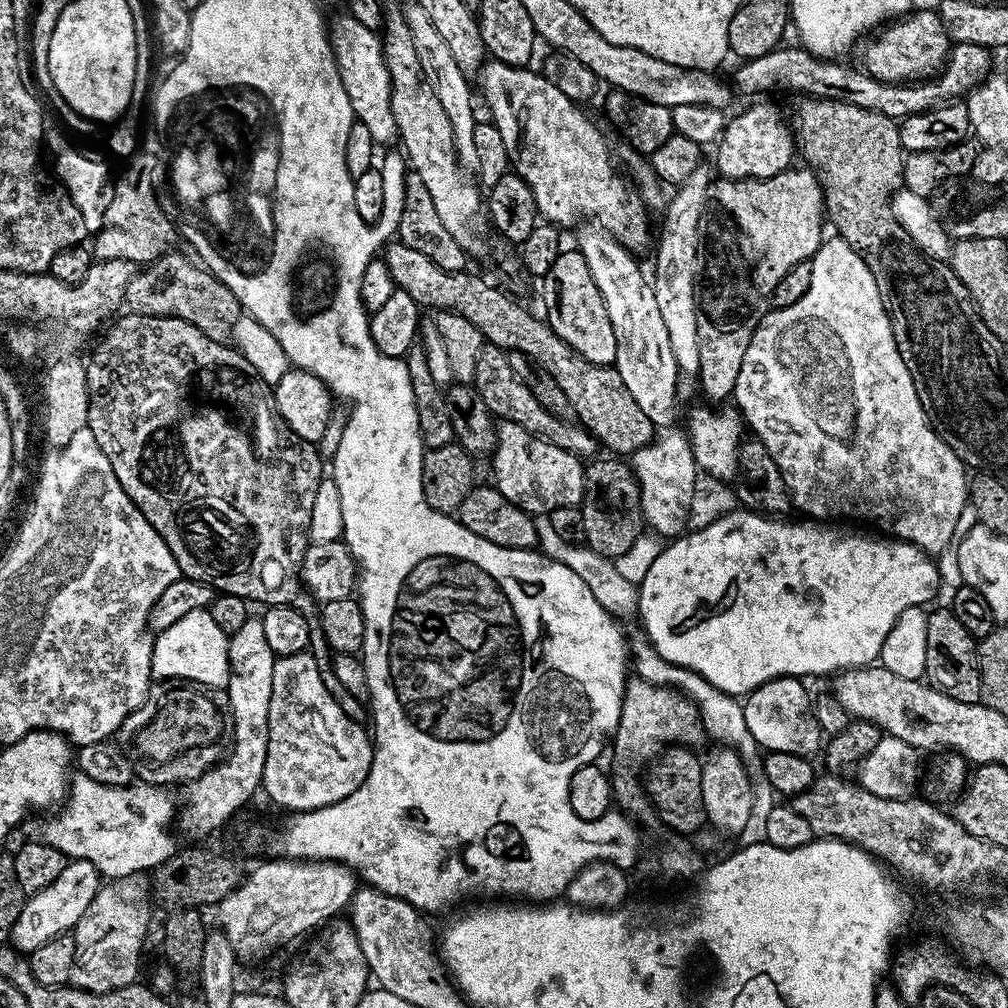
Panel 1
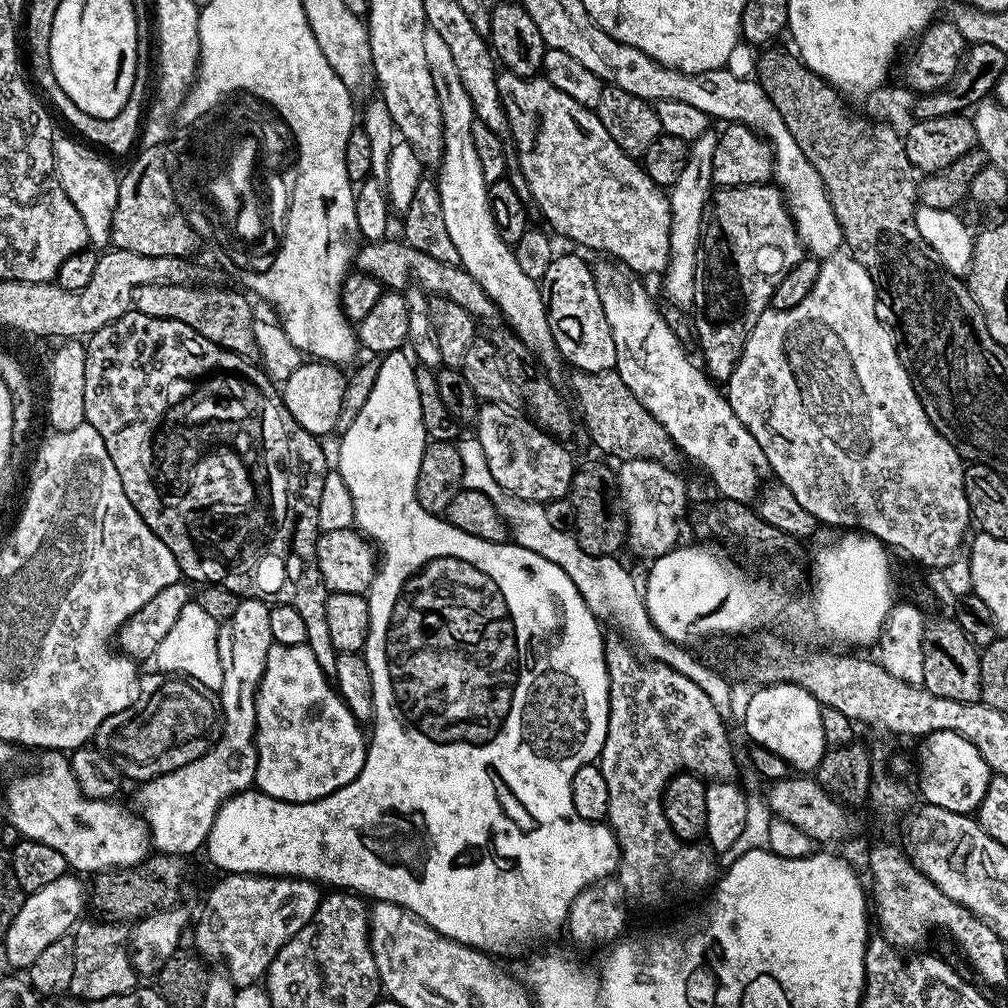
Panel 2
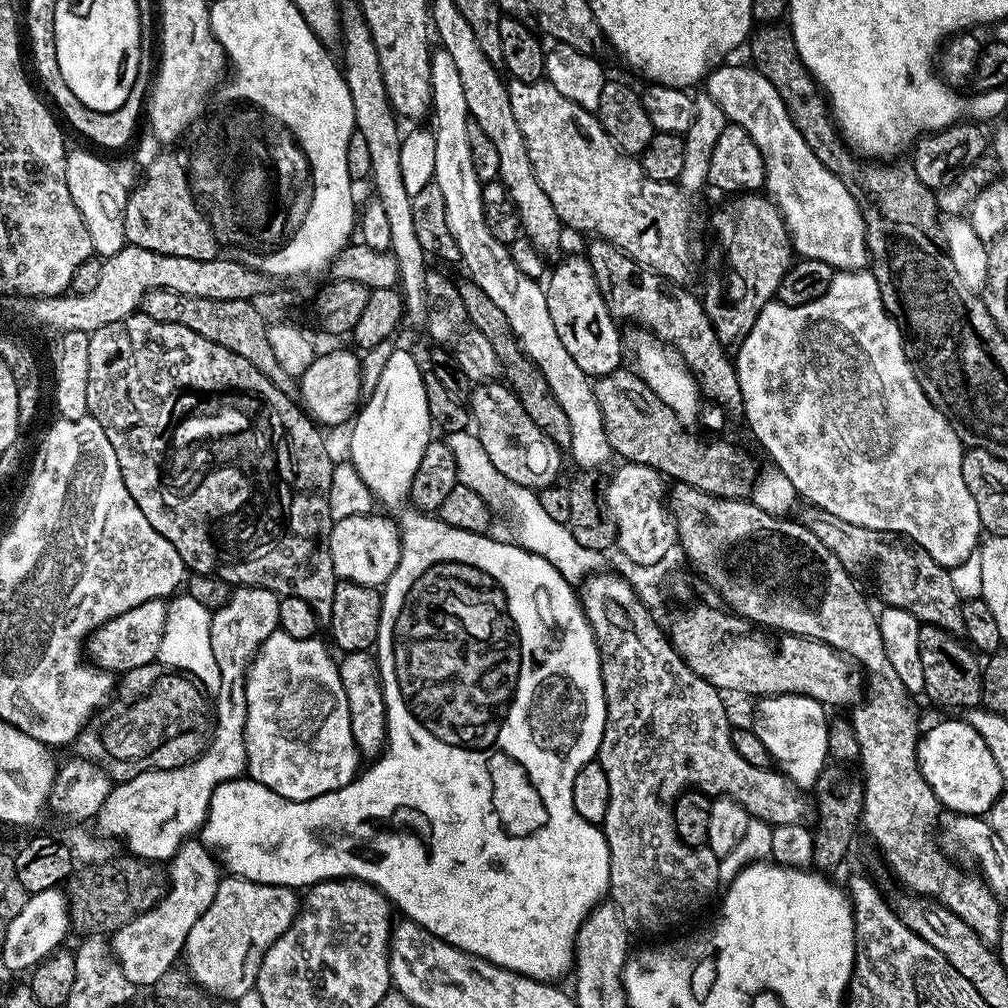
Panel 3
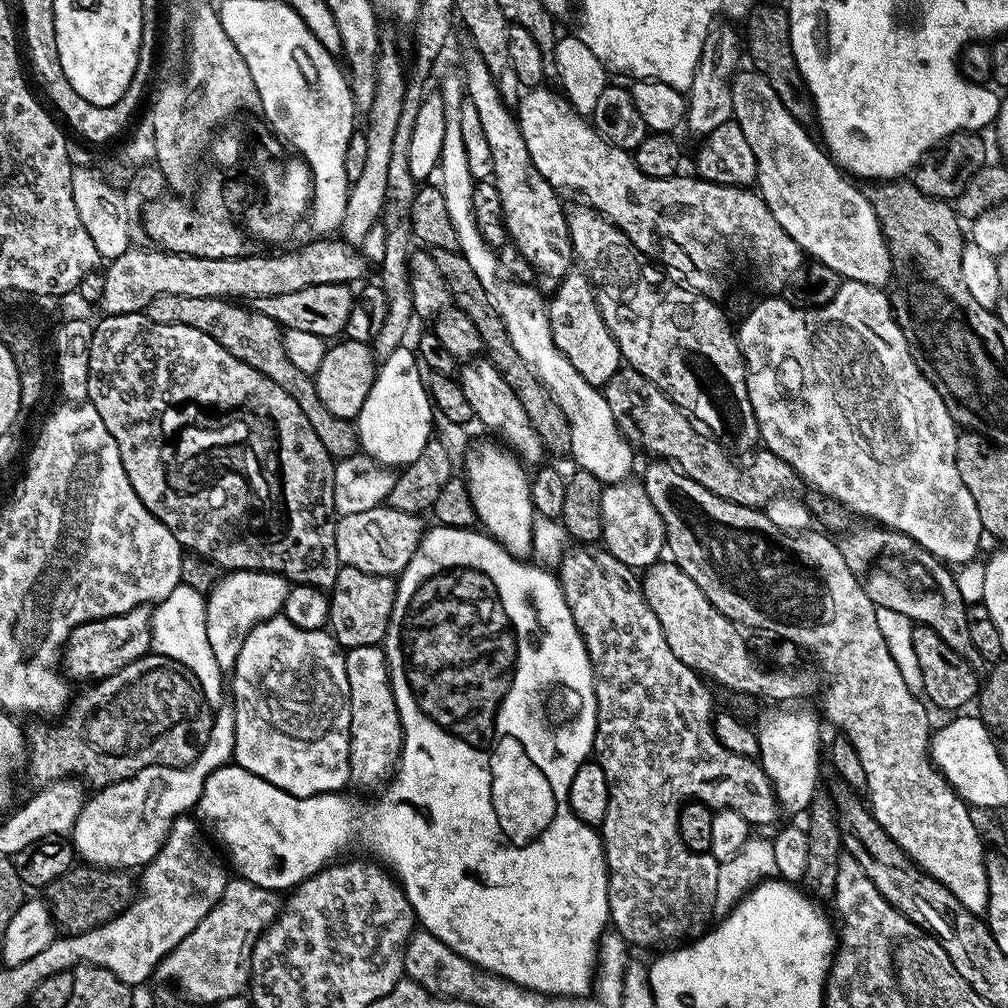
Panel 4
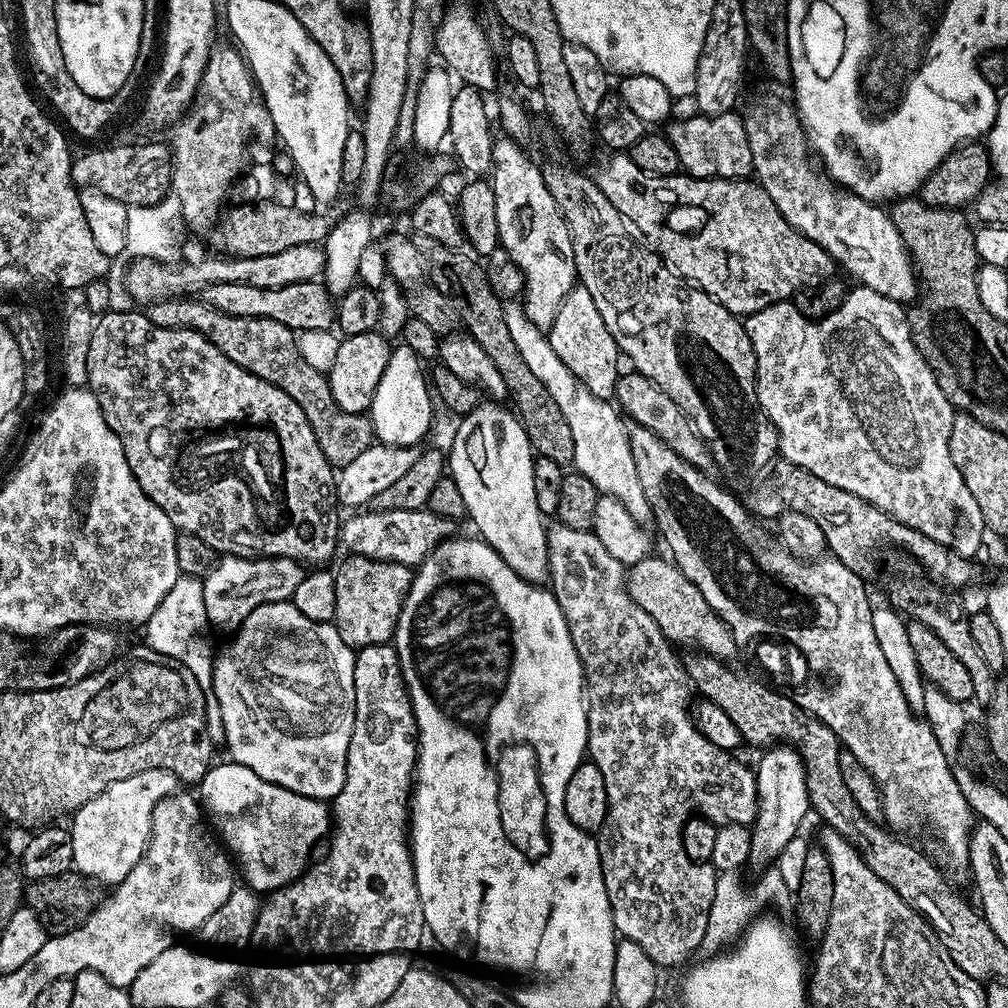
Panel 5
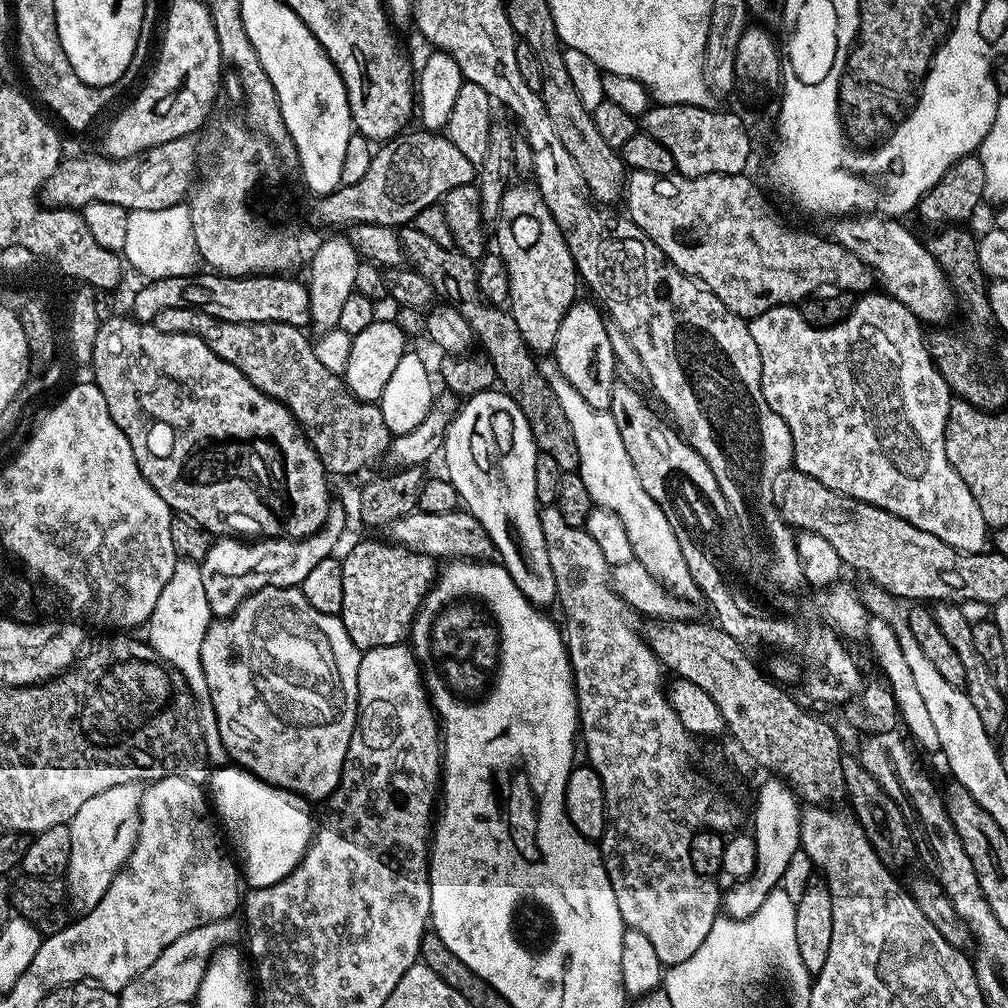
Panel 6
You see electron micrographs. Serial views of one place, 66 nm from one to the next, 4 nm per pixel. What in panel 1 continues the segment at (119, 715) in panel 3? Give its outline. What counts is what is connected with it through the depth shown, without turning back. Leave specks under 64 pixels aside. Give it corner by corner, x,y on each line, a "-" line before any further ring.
161,680
153,683
148,689
148,696
124,719
122,737
128,743
126,753
132,764
132,770
137,781
145,784
159,784
173,786
172,784
187,785
197,780
207,768
219,764
225,755
226,748
220,745
220,739
225,739
230,728
228,714
228,693
223,688
212,688
202,682
192,680

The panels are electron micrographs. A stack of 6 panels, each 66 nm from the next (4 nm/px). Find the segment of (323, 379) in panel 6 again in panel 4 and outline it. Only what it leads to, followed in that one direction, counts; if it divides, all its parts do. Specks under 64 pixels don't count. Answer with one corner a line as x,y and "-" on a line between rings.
162,294
154,298
154,302
147,304
143,313
162,326
175,324
194,326
194,330
202,330
202,334
210,334
210,338
214,338
218,346
230,350
230,354
246,362
246,366
254,366
254,370
258,370
266,378
282,386
282,390
286,390
286,394
290,394
290,398
294,398
294,402
302,406
302,414
310,418
310,426
314,426
314,434
322,438
322,446
326,446
331,456
343,458
357,451
358,437
355,423
330,414
330,410
322,406
316,393
315,379
309,373
298,370
298,366
294,366
294,362
286,358
282,329
273,320
266,318
266,314
257,312
255,307
245,306
228,298
186,298
186,294

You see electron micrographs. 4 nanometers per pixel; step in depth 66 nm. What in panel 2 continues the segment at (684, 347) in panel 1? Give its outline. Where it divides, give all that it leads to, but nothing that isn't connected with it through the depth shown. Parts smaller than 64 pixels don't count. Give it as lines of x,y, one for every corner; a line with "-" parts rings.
715,131
702,133
697,140
688,145
686,167
682,170
678,182
674,182
668,192
668,201
672,210
670,222
670,252
668,267
662,273
664,292
672,304
691,305
696,285
696,258
700,250
700,230
704,226
704,217
708,210
710,197
714,191
714,150
720,141

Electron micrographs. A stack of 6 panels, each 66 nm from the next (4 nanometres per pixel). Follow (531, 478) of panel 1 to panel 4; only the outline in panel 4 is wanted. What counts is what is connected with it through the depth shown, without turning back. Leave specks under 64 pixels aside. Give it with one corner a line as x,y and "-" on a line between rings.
473,358
461,363
458,368
458,383
462,394
466,394
466,402
470,402
473,417
477,421
481,420
490,431
497,432
501,436
499,439
525,465
540,466
545,463
546,453
542,440
535,433
534,426
530,426
530,418
526,418
526,410
522,410
522,402
518,402
514,390
506,386
506,378
498,374
498,370
487,358

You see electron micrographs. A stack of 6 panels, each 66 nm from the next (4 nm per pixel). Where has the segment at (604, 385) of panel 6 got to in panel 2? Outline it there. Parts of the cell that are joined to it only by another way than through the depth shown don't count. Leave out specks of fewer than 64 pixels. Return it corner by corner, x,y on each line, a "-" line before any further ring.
557,255
550,262
550,270
546,270
542,281
543,291
546,293
548,306
548,321
550,334
556,343
556,350
565,361
573,364
572,368
582,372
610,371
616,367
614,338
611,326
607,324
606,314
603,313
602,302
595,285
595,276
592,273
593,265
580,256

